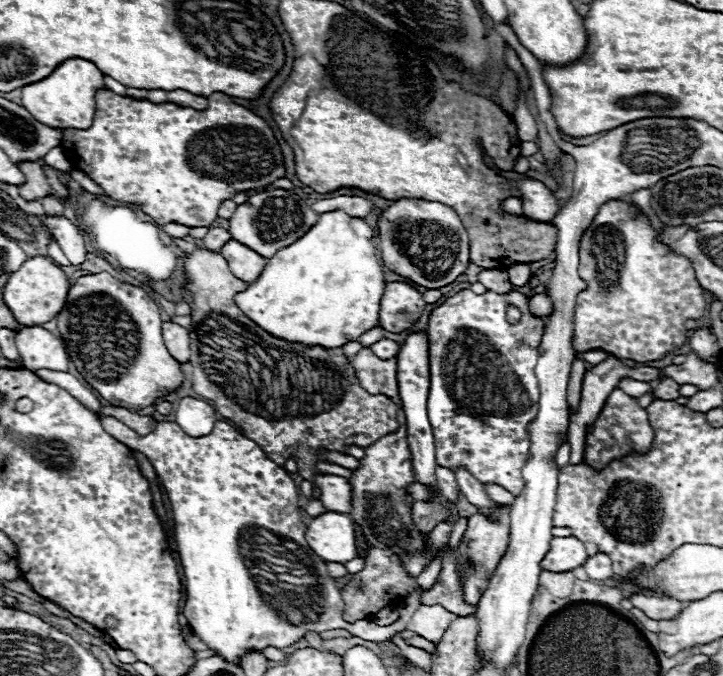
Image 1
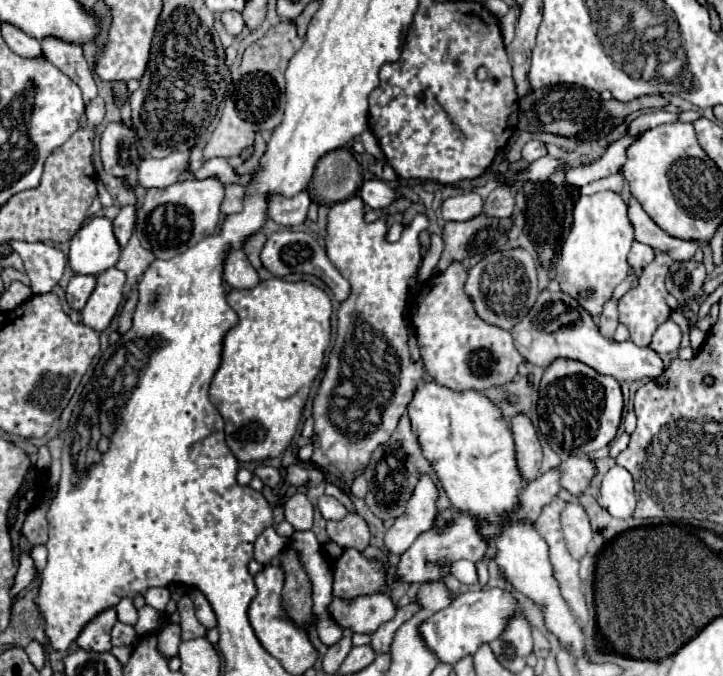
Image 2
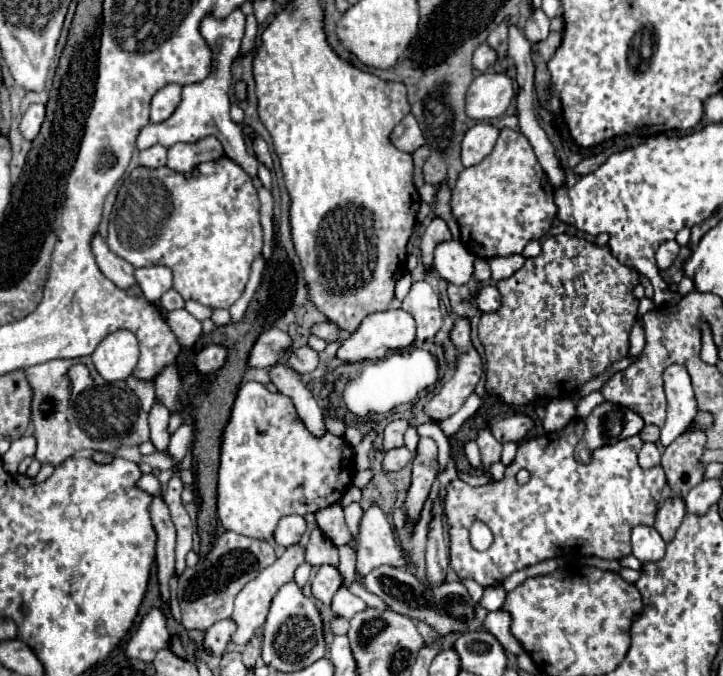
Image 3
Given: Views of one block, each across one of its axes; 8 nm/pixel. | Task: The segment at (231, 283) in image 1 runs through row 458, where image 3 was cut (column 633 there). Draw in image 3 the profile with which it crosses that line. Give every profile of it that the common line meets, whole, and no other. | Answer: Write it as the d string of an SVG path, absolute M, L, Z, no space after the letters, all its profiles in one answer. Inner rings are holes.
M558 234L558 236L550 236L548 240L544 240L542 252L536 258L526 258L524 266L518 272L514 272L510 278L504 278L498 282L498 290L502 294L500 310L492 312L492 314L482 314L482 318L480 318L478 338L486 350L486 390L492 394L498 394L502 398L502 402L516 404L516 406L528 404L530 400L534 400L538 396L550 396L550 398L572 396L588 380L602 374L612 362L626 356L626 352L630 348L630 342L628 342L630 330L634 326L636 312L638 312L638 300L634 298L632 288L638 282L640 282L640 276L636 274L636 270L628 270L626 266L620 266L620 262L616 262L616 258L610 254L608 246L596 246L594 242L586 242L584 238L576 238L576 236L568 236L568 234Z

